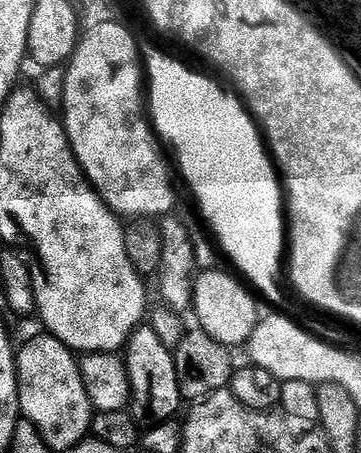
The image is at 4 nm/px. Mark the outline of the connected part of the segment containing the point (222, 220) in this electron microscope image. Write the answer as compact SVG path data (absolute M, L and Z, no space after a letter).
M155 52L148 60L146 57L145 76L149 81L149 116L153 121L154 131L164 141L167 139L171 143L171 148L179 159L179 168L183 171L188 186L195 191L199 208L203 211L204 218L211 223L224 254L240 268L238 271L246 277L256 293L264 292L269 299L277 299L279 267L282 264L284 267L285 264L285 244L277 236L280 226L279 192L275 192L275 180L271 180L277 168L269 155L268 145L261 135L258 123L242 99L234 95L226 96L221 85L186 68L181 61L174 60L171 56Z

